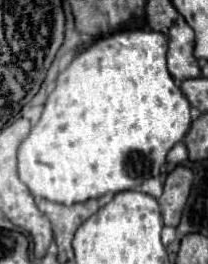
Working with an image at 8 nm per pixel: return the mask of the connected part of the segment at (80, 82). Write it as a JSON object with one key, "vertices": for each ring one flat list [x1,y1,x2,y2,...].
{"vertices":[[126,30,126,32,114,32,106,38,96,40,90,48,82,50,72,64,60,72,60,76,56,78,56,88,54,92,48,96,42,118,38,120,38,124,30,130,30,134,26,136,26,140,20,144,18,148,18,172,20,172,20,180,30,188,30,192,36,198,46,198,58,204,78,204,78,202,86,202,90,198,100,198,108,192,118,194,124,190,134,190,138,188,144,180,160,176,160,168,166,164,166,154,170,152,170,148,180,142,186,132,190,130,192,118,190,118,190,102,188,98,182,94,182,90,176,86,174,78,168,72,166,66,166,50,168,50,168,38,164,38,164,34,154,32,154,30]]}

